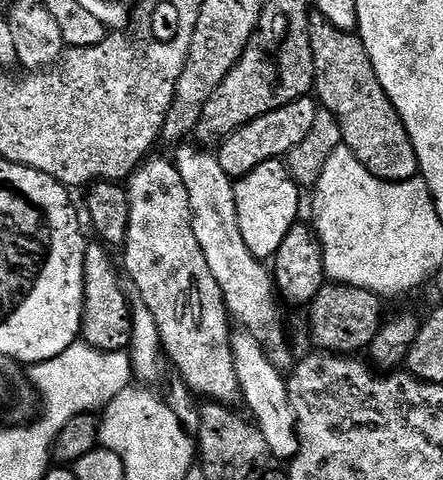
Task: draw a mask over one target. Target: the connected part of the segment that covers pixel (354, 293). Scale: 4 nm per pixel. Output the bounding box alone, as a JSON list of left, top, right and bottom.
[309,282,384,357]

